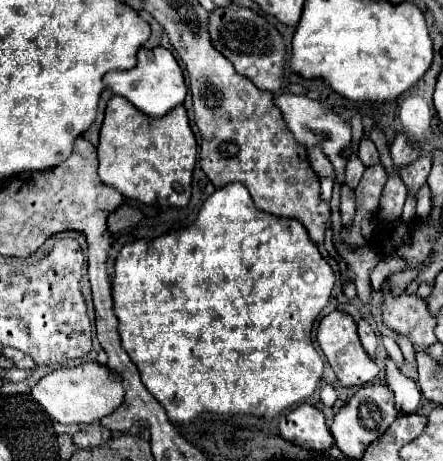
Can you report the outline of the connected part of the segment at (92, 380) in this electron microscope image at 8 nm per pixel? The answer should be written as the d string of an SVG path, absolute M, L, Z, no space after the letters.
M89 360L77 366L55 368L39 380L39 384L31 390L31 396L51 418L61 424L93 424L121 406L125 390L121 384L121 376L117 376L109 366Z

